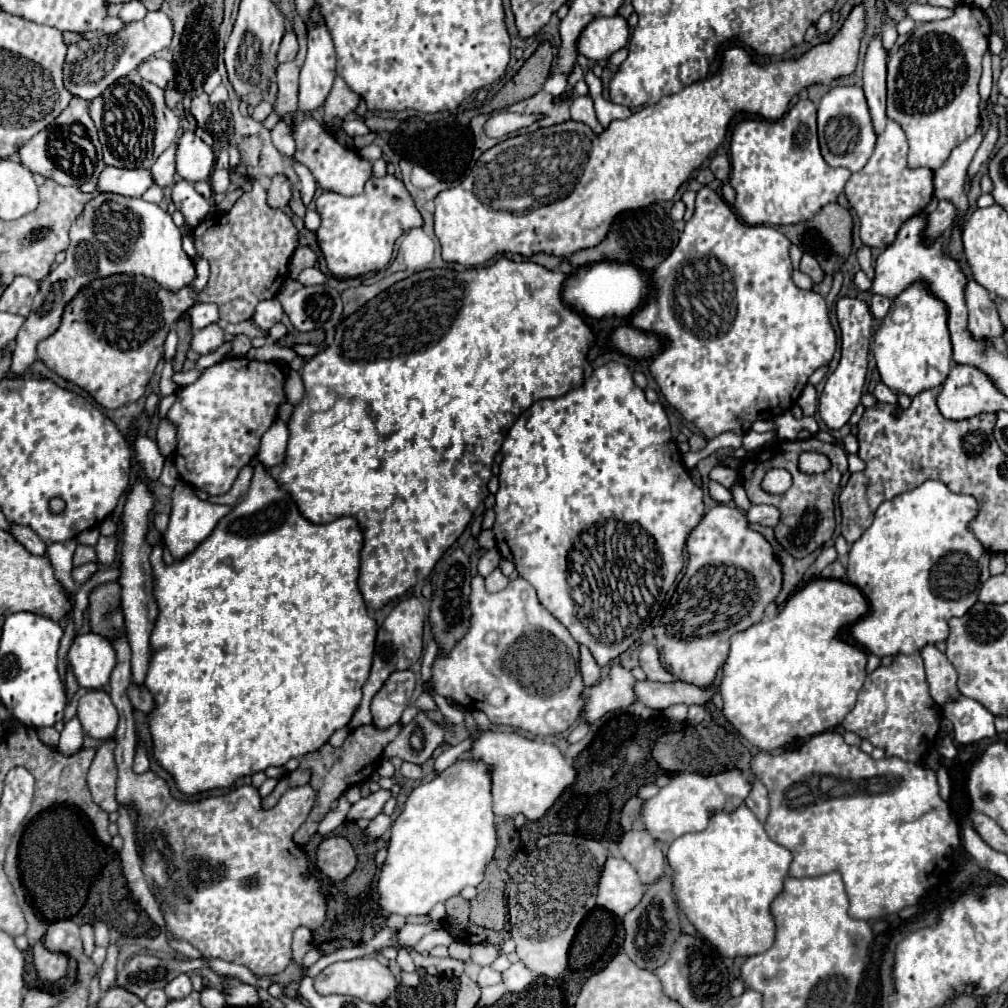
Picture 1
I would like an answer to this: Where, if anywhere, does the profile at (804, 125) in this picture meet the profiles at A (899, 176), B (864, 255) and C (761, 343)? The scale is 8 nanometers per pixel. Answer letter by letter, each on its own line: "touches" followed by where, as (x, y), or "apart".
A: touches (846, 182)
B: apart
C: touches (747, 223)

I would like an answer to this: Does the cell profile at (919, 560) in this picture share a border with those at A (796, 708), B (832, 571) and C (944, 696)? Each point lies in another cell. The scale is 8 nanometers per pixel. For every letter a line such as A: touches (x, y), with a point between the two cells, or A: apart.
A: touches (859, 617)
B: touches (845, 569)
C: touches (927, 645)

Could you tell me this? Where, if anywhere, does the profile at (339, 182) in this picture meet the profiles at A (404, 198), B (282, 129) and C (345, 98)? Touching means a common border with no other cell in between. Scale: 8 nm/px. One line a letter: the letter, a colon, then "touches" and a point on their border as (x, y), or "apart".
A: touches (348, 195)
B: touches (294, 143)
C: touches (328, 128)

